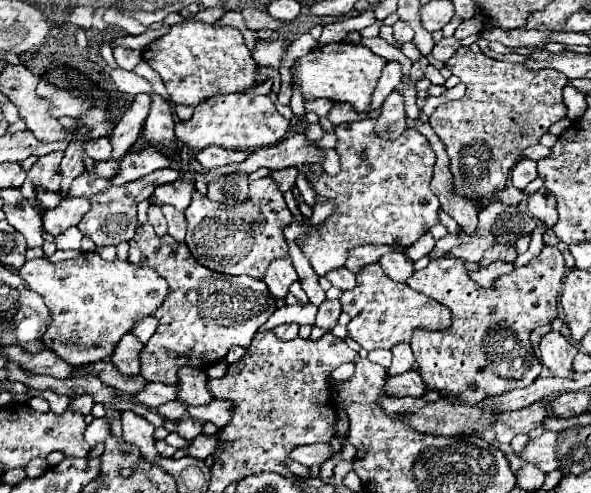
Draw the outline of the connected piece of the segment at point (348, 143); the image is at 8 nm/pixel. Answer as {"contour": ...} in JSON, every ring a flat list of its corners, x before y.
{"contour":[[371,116,359,122,339,124,335,134,339,138,335,152,341,158,341,174,323,174,309,182,317,196,331,198,337,208,319,232,299,238,301,250,319,277,344,267,349,251,357,248,357,242,411,246,439,222,439,200,429,190,435,152,423,134,415,128,407,128,397,140,385,140,377,136,375,118]]}

